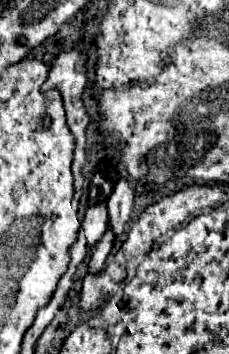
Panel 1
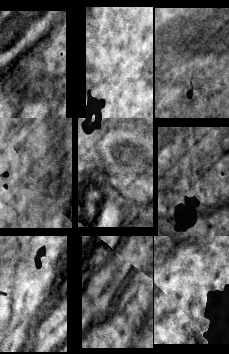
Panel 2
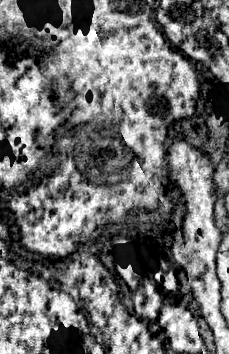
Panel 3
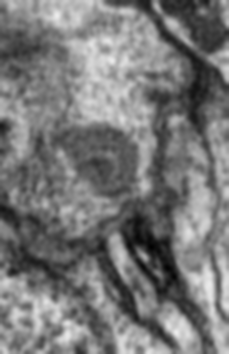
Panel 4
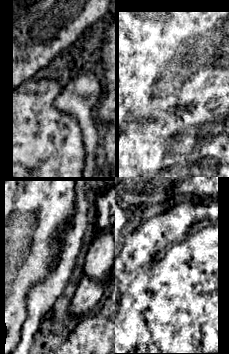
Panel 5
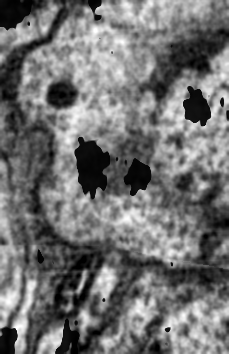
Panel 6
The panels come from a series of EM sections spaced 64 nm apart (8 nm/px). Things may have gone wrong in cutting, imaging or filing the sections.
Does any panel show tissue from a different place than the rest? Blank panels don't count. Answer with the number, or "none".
none

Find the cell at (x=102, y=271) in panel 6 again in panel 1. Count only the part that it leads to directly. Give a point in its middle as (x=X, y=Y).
(x=120, y=204)

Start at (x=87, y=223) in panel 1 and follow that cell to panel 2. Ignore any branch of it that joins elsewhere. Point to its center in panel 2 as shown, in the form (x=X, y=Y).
(x=102, y=285)

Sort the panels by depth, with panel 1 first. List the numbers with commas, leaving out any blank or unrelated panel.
1, 5, 2, 4, 3, 6

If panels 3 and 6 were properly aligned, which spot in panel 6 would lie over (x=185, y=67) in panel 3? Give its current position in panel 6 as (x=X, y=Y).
(x=34, y=55)

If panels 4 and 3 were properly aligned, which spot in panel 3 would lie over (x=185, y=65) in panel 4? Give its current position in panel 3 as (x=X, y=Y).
(x=188, y=75)

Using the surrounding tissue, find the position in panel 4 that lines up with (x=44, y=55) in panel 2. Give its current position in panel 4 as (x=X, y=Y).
(x=165, y=54)

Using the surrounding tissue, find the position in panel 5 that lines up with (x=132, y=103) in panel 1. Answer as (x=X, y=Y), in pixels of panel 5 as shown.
(x=141, y=126)

